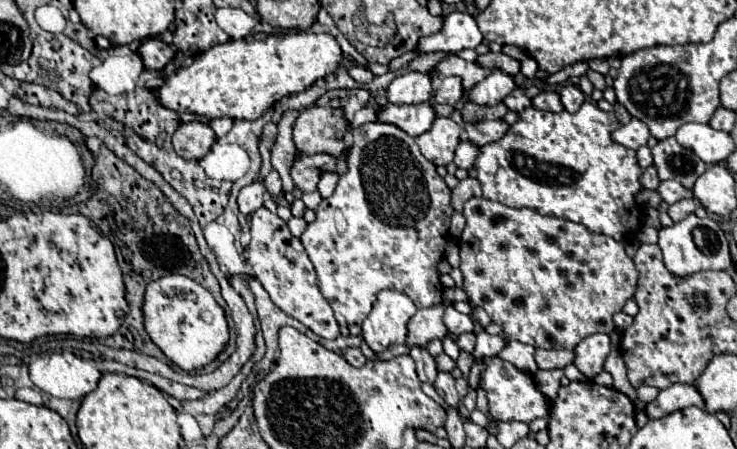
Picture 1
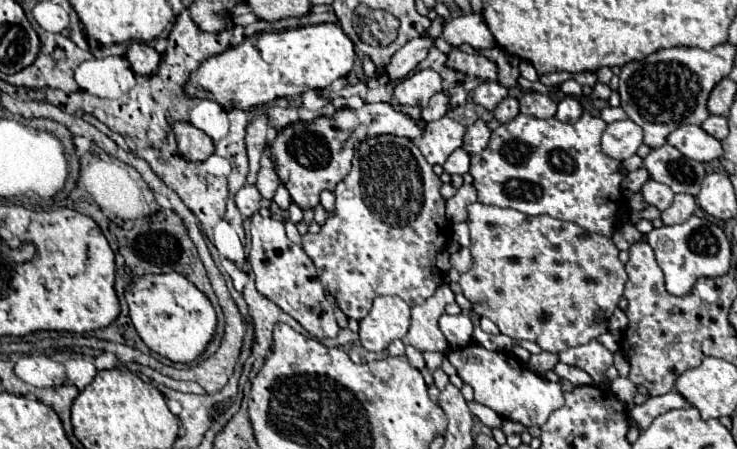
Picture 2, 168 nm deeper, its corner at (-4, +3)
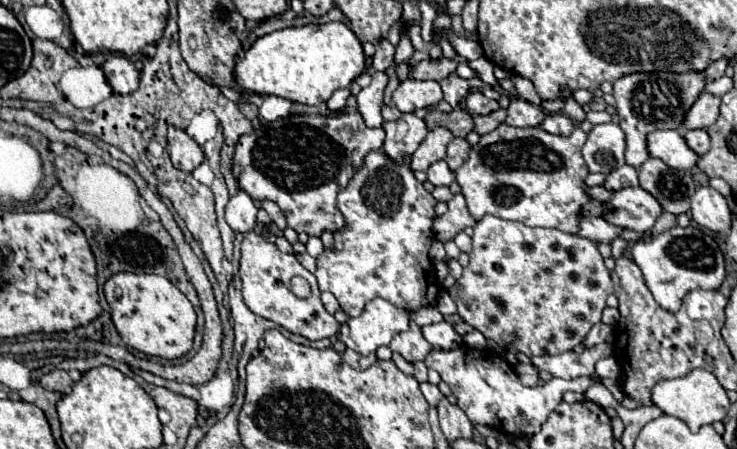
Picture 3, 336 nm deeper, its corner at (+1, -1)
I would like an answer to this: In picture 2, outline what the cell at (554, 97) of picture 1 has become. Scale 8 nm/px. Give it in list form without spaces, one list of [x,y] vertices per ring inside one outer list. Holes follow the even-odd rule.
[[[525,92],[519,98],[519,112],[533,116],[533,118],[553,118],[557,110],[555,100],[549,94],[539,92]]]

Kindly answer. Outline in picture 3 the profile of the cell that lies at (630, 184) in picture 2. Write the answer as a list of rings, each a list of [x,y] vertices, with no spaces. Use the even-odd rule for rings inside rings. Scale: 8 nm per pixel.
[[[594,186],[594,188],[588,190],[588,196],[598,200],[598,202],[608,202],[612,198],[612,194],[614,194],[614,190],[608,190],[604,186]]]

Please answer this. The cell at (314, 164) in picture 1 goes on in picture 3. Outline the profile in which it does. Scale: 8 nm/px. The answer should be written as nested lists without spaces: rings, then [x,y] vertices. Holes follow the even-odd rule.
[[[342,112],[338,116],[316,116],[316,114],[294,114],[286,120],[264,124],[260,130],[240,136],[234,154],[234,174],[244,192],[254,200],[274,200],[286,216],[286,222],[296,232],[320,236],[324,228],[336,232],[344,226],[344,218],[336,208],[336,194],[344,190],[352,174],[362,166],[364,156],[370,150],[380,150],[384,144],[384,128],[368,128],[360,112]]]

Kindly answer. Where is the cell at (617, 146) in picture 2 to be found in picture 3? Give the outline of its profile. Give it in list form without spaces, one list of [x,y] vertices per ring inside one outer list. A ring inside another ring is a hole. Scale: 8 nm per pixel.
[[[608,122],[596,124],[592,128],[582,148],[582,154],[590,172],[612,172],[626,164],[624,150],[626,150],[624,130],[618,124]]]

